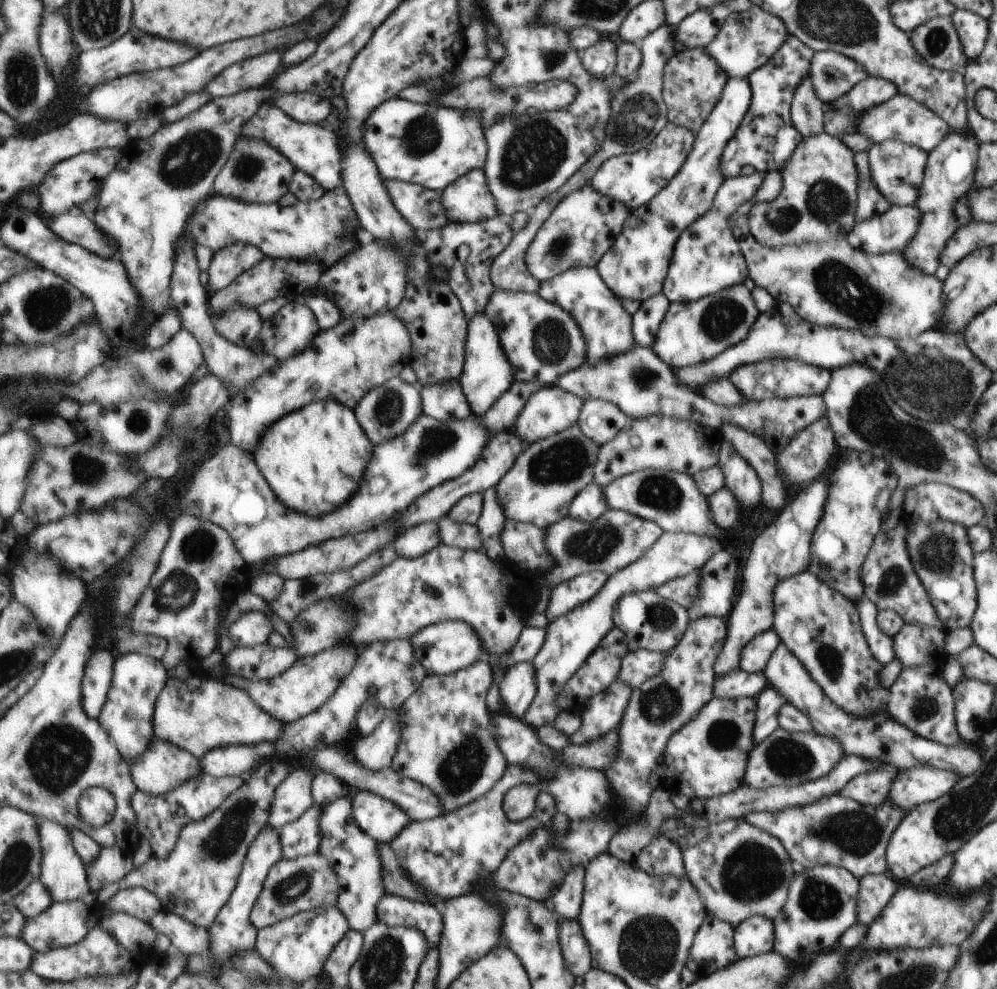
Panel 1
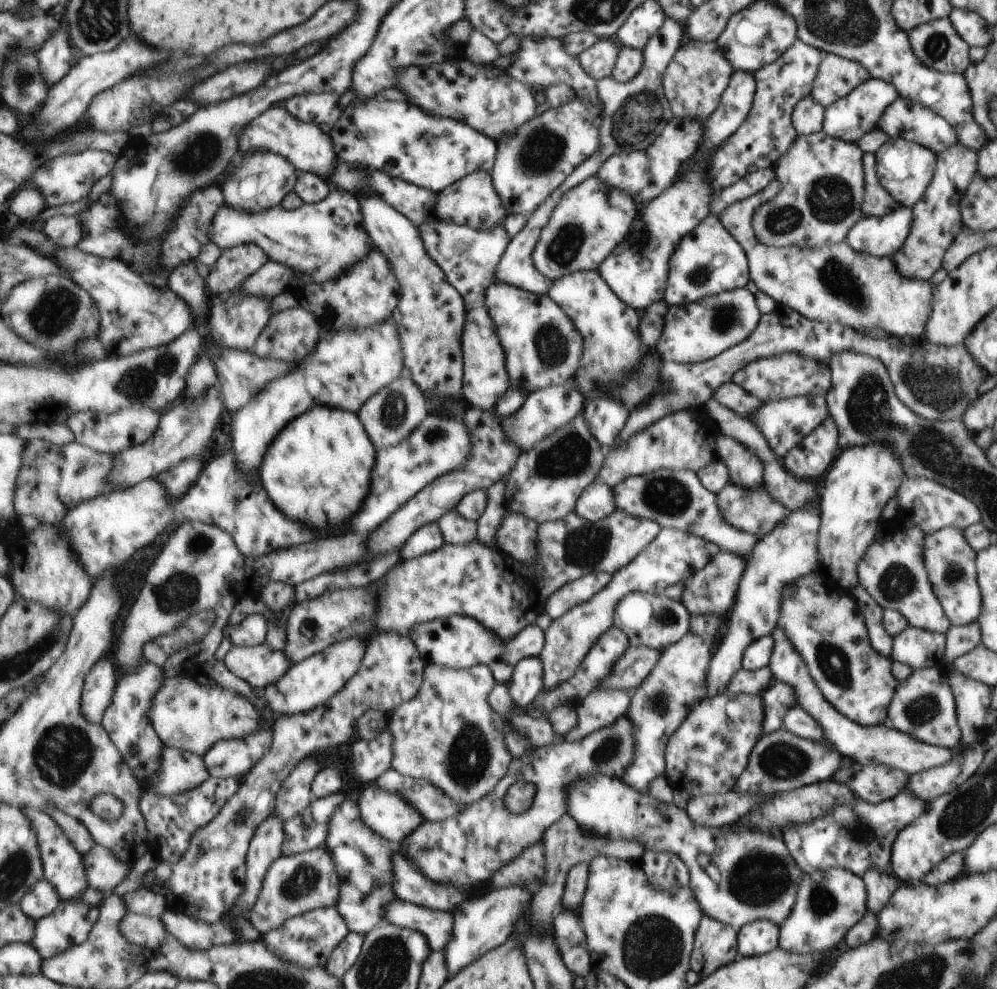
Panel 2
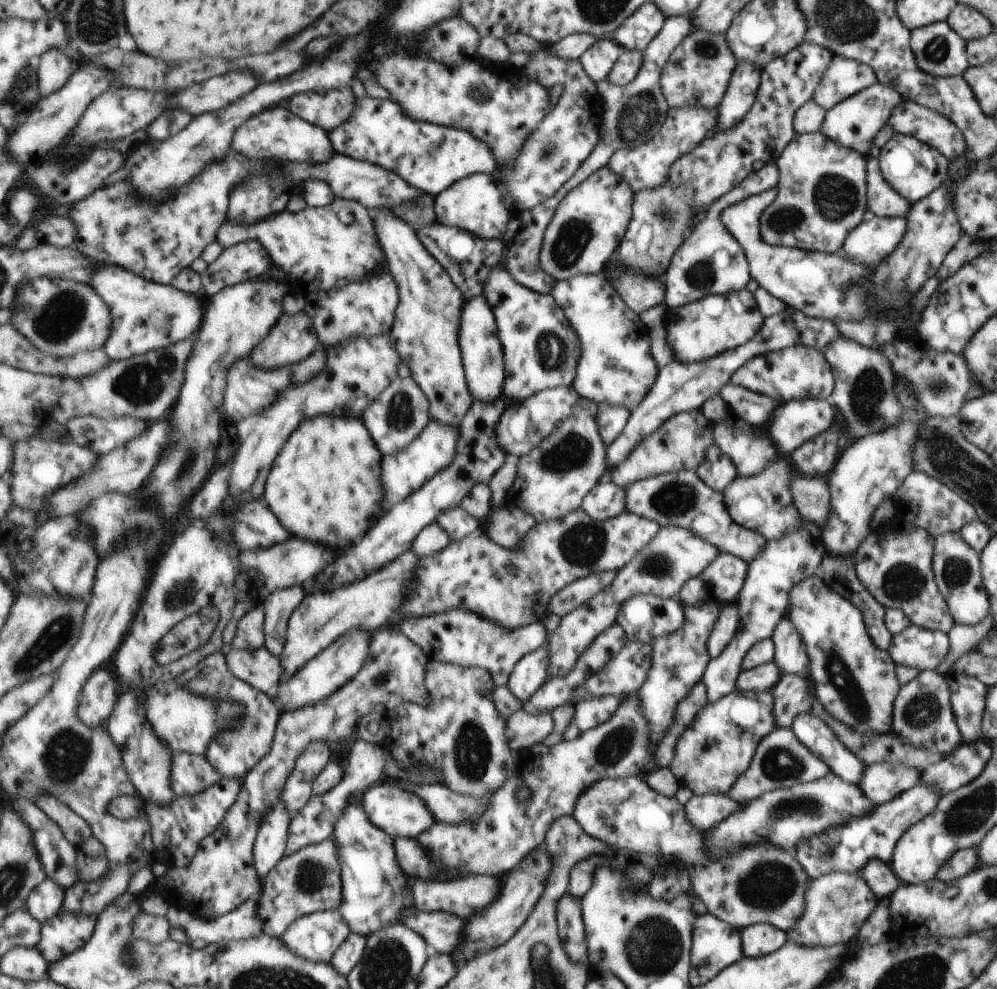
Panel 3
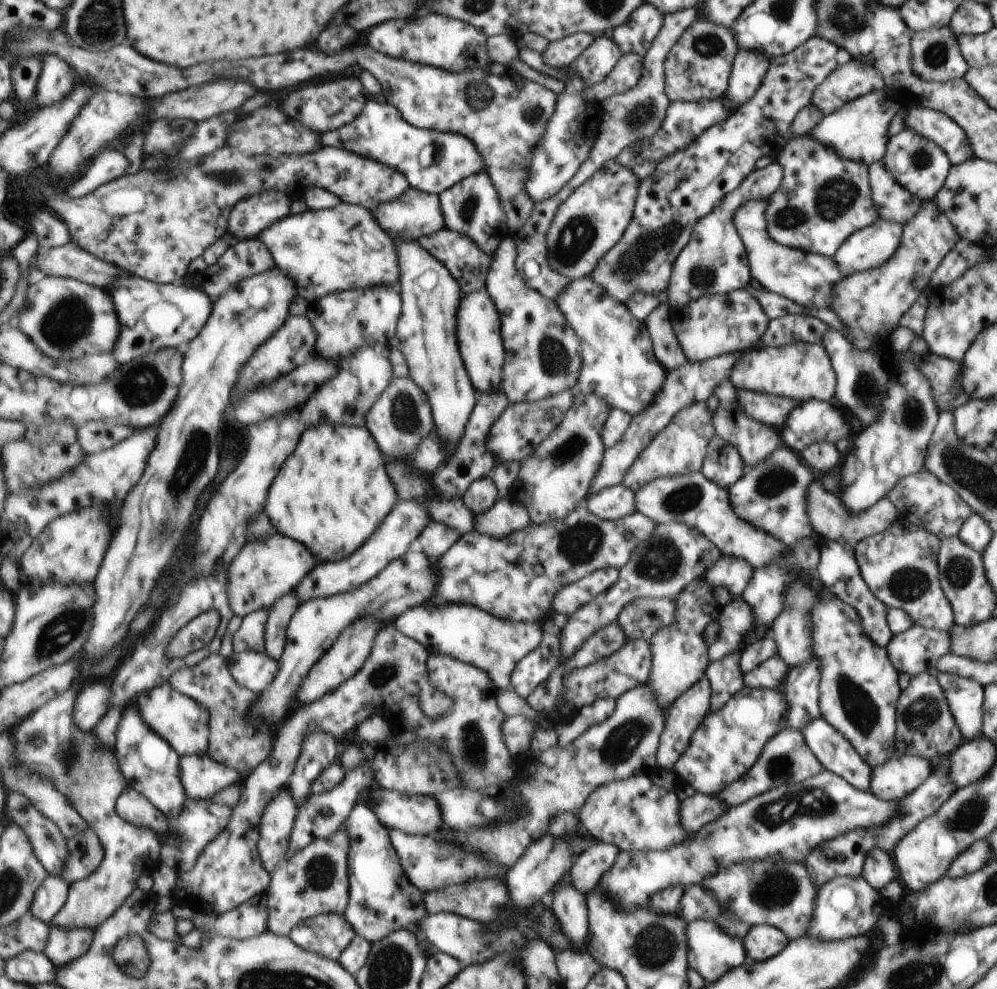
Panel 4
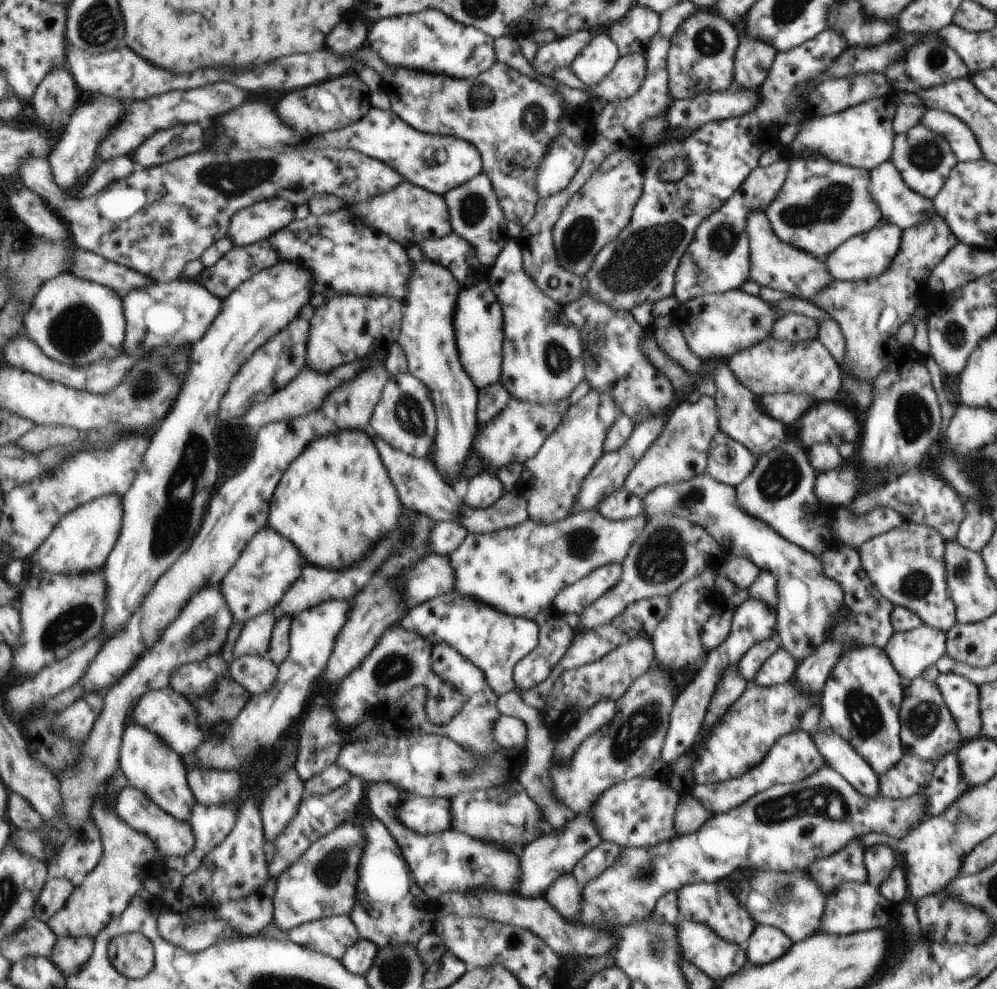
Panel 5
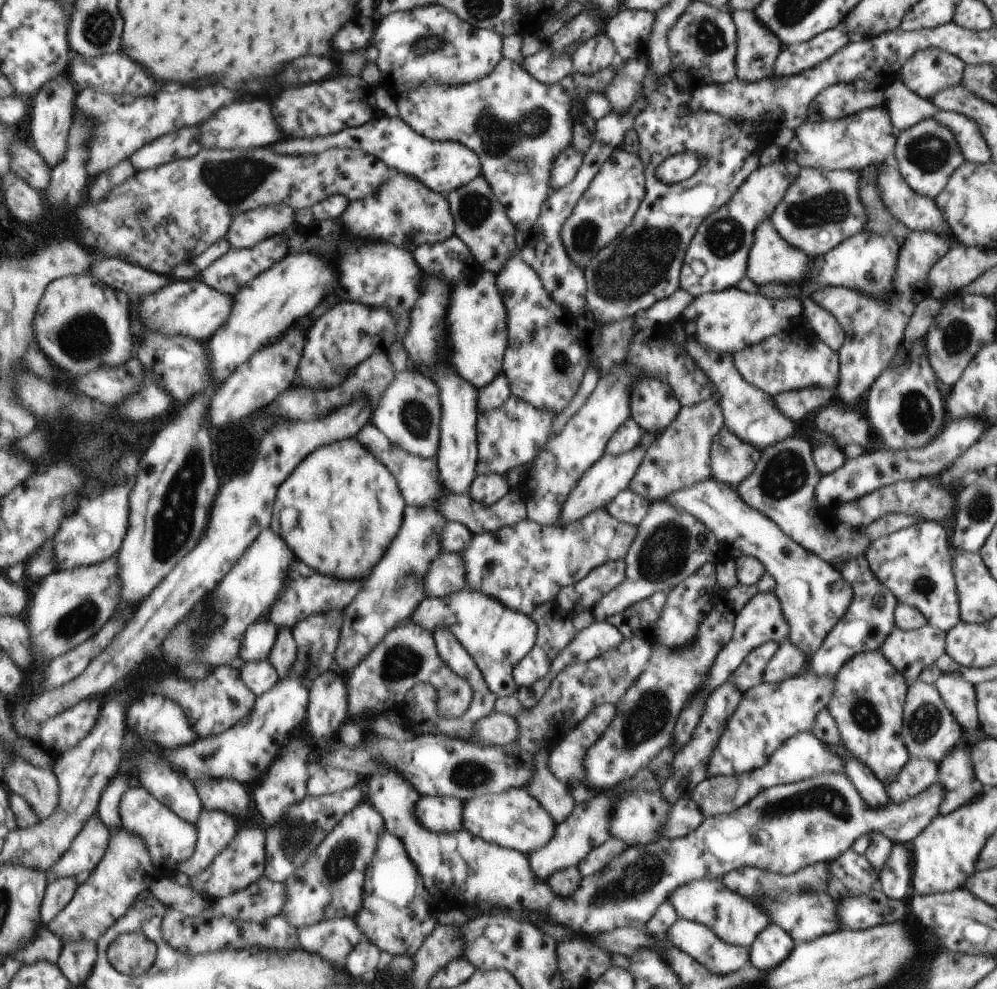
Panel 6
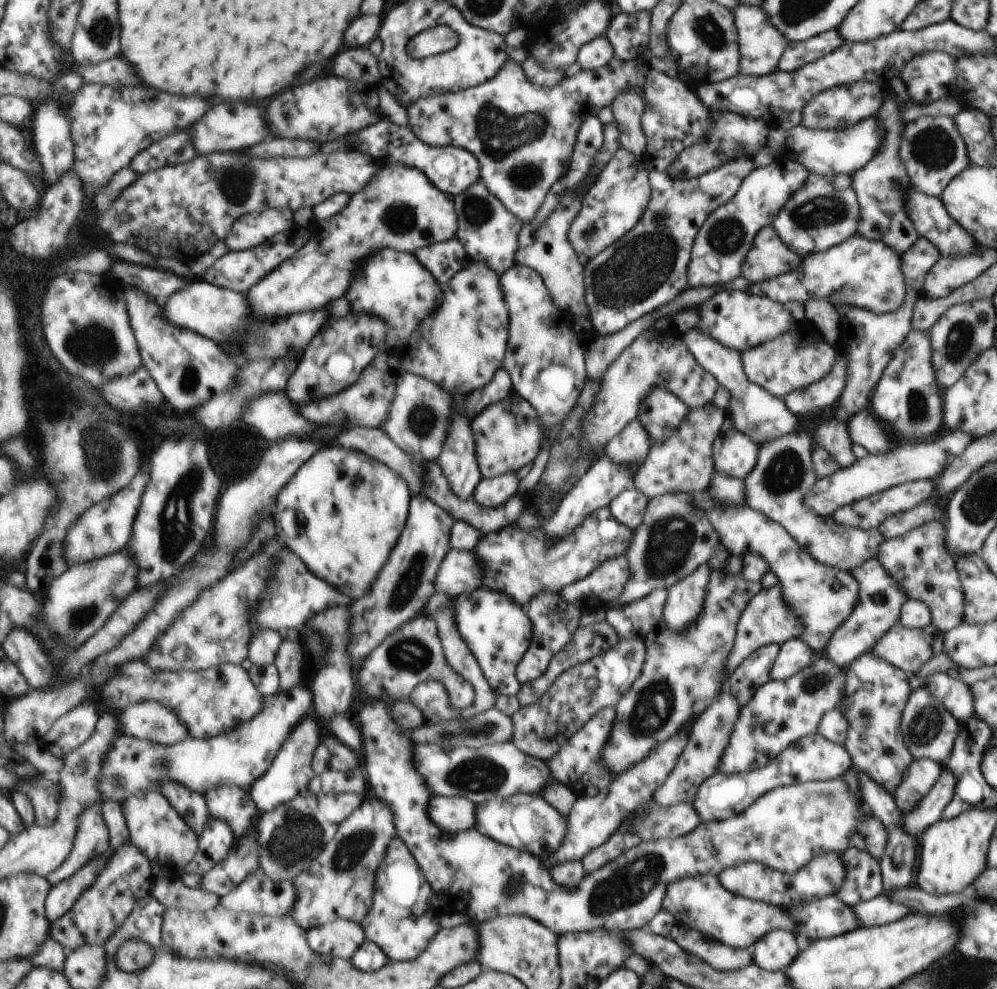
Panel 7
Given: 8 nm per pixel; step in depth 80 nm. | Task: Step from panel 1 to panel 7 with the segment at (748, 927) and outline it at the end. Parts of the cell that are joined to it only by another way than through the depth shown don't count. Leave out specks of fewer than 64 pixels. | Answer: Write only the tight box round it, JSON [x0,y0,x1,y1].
[751,930,800,970]

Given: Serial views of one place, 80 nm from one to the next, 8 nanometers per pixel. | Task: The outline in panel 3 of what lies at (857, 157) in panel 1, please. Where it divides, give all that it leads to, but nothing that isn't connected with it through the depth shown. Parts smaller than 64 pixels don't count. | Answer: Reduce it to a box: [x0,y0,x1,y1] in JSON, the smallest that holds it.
[866,154,910,217]

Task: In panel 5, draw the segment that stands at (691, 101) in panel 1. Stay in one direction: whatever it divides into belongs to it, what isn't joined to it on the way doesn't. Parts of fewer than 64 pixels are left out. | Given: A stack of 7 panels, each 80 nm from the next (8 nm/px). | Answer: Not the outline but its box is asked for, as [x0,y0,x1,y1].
[666,8,738,99]

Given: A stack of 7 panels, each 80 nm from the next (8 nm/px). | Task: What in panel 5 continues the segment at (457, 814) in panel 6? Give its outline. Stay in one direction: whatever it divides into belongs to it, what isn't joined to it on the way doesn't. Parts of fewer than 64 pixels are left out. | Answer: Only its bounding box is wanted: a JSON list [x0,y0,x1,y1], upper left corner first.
[396,796,454,834]

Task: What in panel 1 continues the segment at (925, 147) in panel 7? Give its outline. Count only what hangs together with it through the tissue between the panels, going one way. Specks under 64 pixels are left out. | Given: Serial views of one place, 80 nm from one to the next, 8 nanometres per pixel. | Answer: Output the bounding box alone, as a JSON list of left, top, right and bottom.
[866,140,929,206]

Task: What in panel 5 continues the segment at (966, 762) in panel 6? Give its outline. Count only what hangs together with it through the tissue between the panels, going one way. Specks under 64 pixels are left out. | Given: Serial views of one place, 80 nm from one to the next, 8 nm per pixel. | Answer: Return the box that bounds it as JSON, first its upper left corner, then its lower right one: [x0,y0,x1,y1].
[922,752,970,816]

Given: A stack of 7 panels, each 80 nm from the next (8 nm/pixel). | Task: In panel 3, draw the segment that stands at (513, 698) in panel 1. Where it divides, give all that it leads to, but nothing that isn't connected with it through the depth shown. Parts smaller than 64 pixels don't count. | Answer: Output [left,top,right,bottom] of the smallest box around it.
[508,638,550,702]

